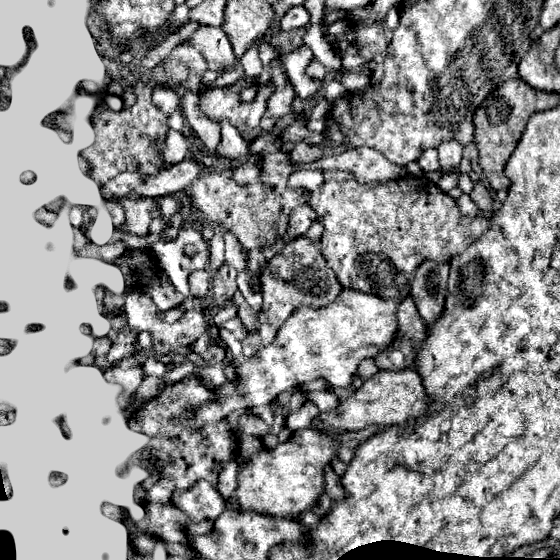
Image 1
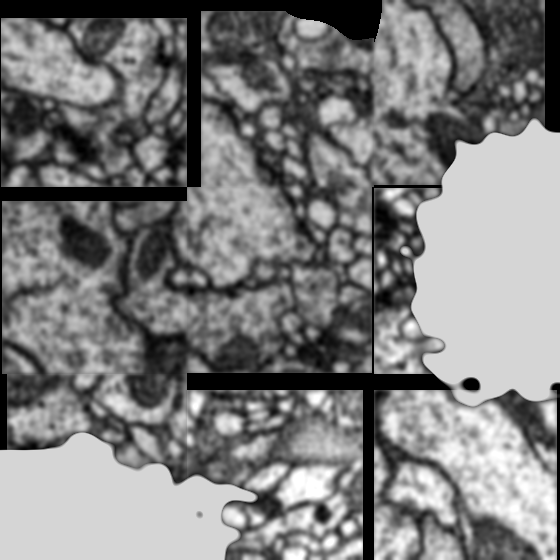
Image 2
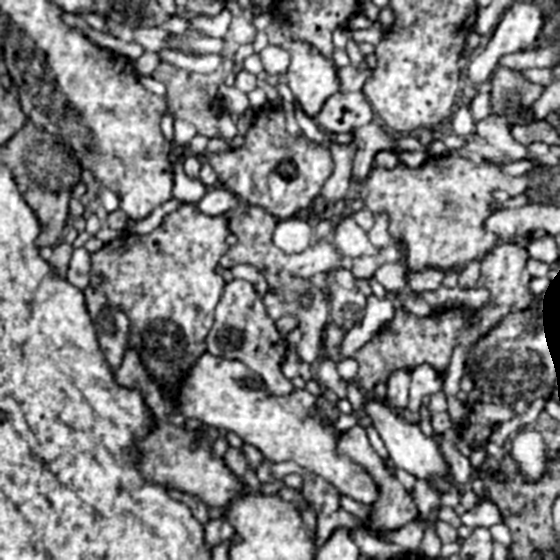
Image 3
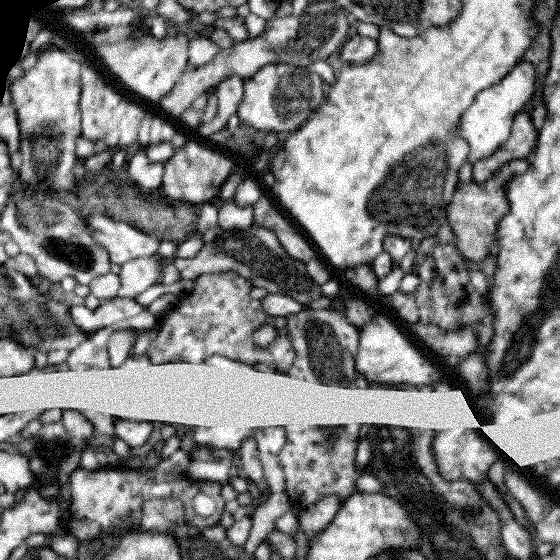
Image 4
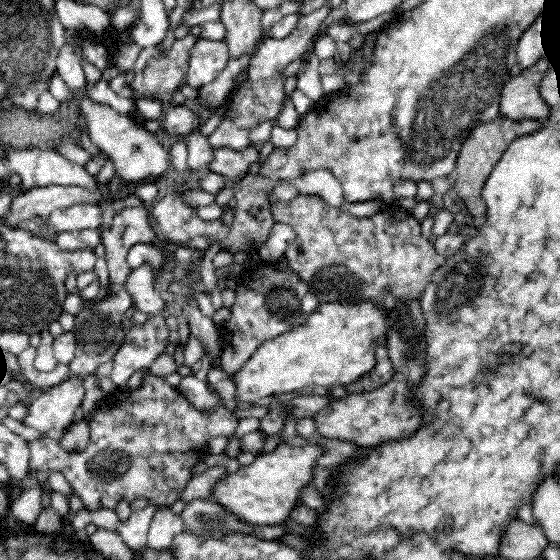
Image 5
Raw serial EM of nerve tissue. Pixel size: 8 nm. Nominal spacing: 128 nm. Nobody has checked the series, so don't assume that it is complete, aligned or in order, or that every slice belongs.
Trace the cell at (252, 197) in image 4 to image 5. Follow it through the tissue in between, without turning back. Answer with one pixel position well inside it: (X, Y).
(201, 156)

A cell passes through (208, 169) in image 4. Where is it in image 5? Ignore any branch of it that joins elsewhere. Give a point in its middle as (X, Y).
(260, 99)

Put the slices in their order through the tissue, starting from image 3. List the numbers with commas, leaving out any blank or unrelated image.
3, 1, 5, 2, 4

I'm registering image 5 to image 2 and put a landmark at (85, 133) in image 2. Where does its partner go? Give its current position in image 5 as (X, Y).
(294, 410)

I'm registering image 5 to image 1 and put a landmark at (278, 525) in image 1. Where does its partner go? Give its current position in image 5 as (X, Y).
(234, 536)

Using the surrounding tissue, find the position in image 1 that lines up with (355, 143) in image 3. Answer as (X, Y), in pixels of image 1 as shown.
(191, 76)

